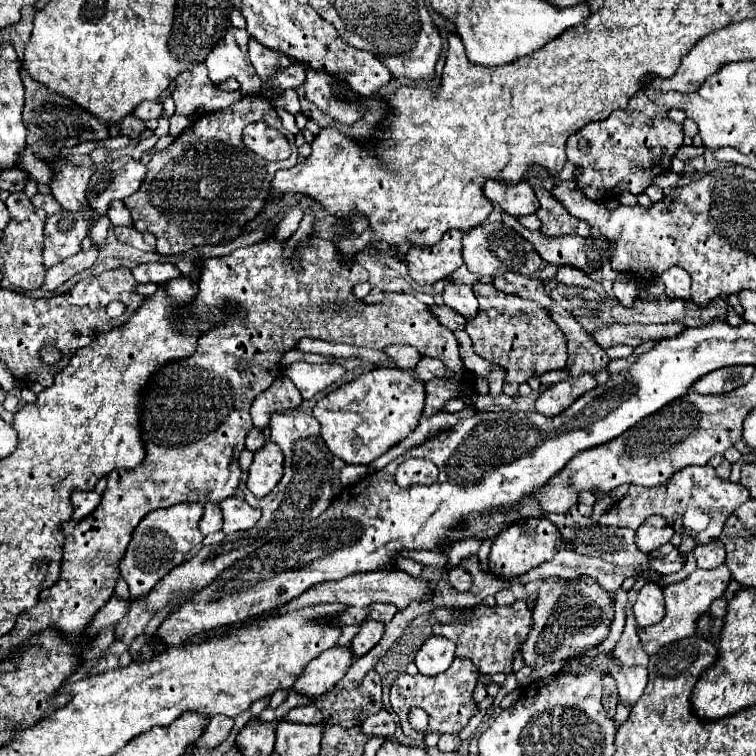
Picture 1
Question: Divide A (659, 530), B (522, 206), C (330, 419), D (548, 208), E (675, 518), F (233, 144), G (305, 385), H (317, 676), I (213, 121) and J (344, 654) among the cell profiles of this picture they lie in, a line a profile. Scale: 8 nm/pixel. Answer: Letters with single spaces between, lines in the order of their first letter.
A
B
C
D
E
F I
G
H J

